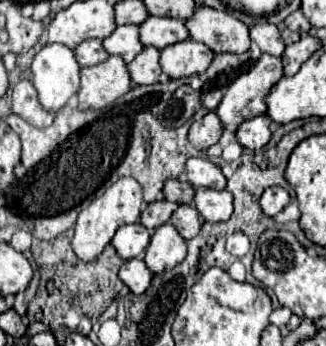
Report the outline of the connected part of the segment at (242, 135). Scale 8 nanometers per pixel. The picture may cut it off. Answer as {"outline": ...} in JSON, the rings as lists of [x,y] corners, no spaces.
{"outline":[[[266,114],[244,120],[236,130],[236,142],[242,148],[250,148],[250,150],[258,150],[258,148],[266,146],[270,136],[272,136],[270,124],[272,122],[270,122],[270,118]]]}

